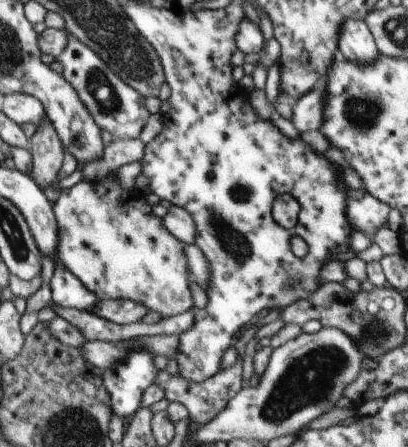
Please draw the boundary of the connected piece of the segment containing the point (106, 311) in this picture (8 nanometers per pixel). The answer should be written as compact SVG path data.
M99 300L92 312L112 323L126 325L141 322L148 308L130 300Z

